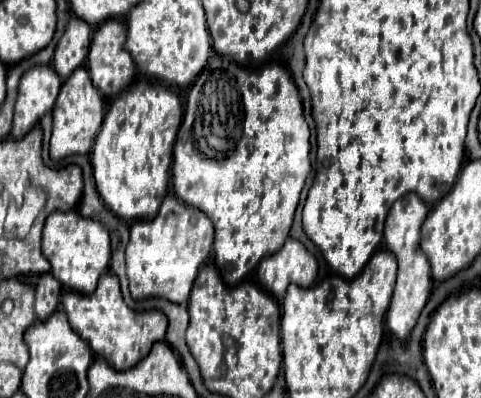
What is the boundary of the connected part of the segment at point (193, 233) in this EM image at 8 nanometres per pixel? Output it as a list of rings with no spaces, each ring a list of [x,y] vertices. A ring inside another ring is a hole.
[[[167,194],[161,208],[151,220],[135,220],[129,230],[127,278],[133,298],[161,296],[171,302],[185,304],[199,268],[211,256],[213,224],[205,212],[185,206],[173,194]]]

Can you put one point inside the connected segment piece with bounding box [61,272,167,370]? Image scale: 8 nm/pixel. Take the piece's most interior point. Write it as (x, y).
(122, 336)

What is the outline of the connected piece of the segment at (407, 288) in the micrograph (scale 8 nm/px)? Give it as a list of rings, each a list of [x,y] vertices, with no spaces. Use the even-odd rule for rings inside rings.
[[[405,194],[403,198],[399,198],[387,216],[385,222],[385,248],[391,250],[397,256],[399,268],[397,268],[397,282],[393,288],[393,296],[391,296],[391,304],[387,310],[387,328],[393,336],[397,336],[399,340],[407,340],[421,308],[425,306],[429,292],[431,292],[431,268],[429,268],[429,260],[425,256],[425,252],[421,250],[421,224],[427,218],[427,204],[417,196],[417,194]]]

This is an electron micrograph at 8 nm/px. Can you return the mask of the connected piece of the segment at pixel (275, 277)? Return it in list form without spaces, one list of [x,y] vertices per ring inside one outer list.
[[[287,238],[281,250],[265,256],[257,268],[259,284],[273,296],[281,298],[289,284],[311,286],[317,276],[317,260],[295,238]]]

